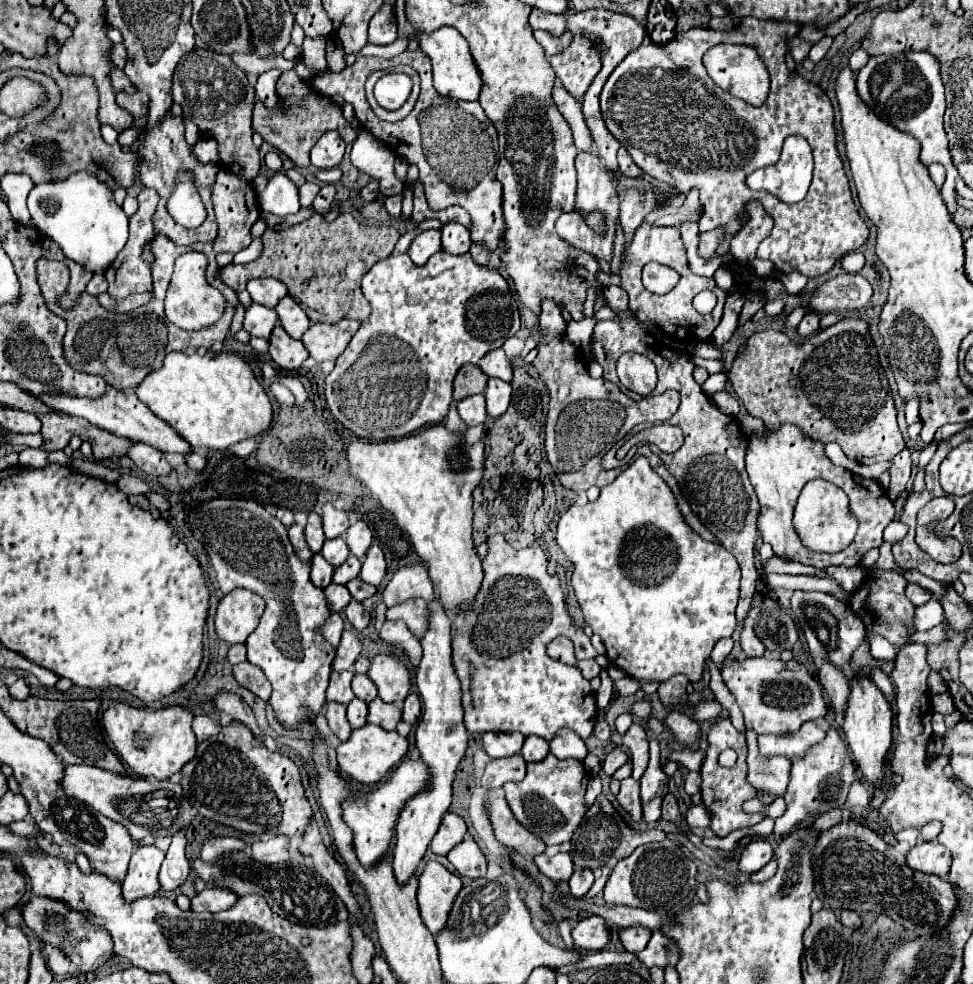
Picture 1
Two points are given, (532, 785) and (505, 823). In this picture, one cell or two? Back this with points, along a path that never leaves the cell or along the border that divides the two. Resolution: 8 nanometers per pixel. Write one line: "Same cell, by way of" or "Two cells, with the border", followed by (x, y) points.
Two cells, with the border (505, 798), (519, 824), (525, 826), (533, 834), (536, 834), (548, 846)

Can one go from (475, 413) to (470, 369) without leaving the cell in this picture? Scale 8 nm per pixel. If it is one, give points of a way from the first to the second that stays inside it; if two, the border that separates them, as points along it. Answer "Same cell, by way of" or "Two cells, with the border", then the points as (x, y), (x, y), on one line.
Two cells, with the border (458, 403), (461, 400), (463, 400), (463, 398), (467, 398), (467, 396), (474, 396), (475, 394), (484, 393)

